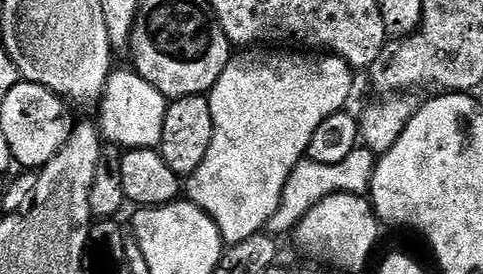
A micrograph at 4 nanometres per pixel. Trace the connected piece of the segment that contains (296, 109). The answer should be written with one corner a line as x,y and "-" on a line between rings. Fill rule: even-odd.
243,49
229,61
225,73
215,82
215,88
209,92
211,108
213,109
213,121
215,122
215,132
213,141
209,145
209,153
205,153
205,161
191,175
185,179
185,195
192,203
196,203
201,210
211,218
217,225
221,233
224,244
240,243
245,241
245,237
253,237
260,234
266,228
267,222
273,217
277,205
281,201
281,193
285,189
285,181
295,164
307,154
307,146
314,131
326,118
332,117
337,112
344,110
348,105
347,98
351,95
351,86
354,85
353,68
338,55
330,53
300,53
295,49

